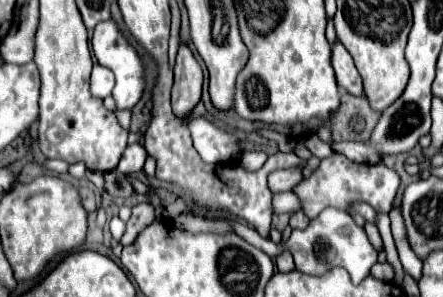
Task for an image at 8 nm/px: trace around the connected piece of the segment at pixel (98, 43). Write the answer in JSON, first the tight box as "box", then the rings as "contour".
{"box":[91,19,145,109],"contour":[[[113,19],[109,21],[103,21],[101,25],[95,27],[93,31],[93,39],[91,39],[91,45],[93,45],[93,55],[97,59],[99,65],[107,67],[113,71],[115,75],[115,87],[113,87],[113,99],[115,99],[115,105],[117,109],[131,109],[139,99],[141,99],[141,93],[145,89],[145,81],[143,81],[143,65],[141,65],[141,59],[137,57],[135,49],[127,45],[127,41],[121,37],[121,33],[117,31]]]}

